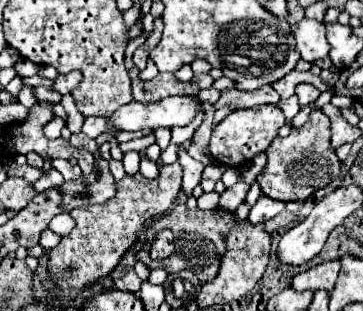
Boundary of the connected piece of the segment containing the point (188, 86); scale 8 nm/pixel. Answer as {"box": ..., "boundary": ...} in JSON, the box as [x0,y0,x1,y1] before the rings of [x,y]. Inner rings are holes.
{"box":[129,67,213,103],"boundary":[[[135,67],[129,69],[129,77],[133,81],[133,97],[141,103],[157,103],[169,95],[197,95],[201,89],[213,85],[211,75],[199,75],[183,83],[173,73],[159,73],[155,79],[143,81],[139,79],[139,69]]]}

